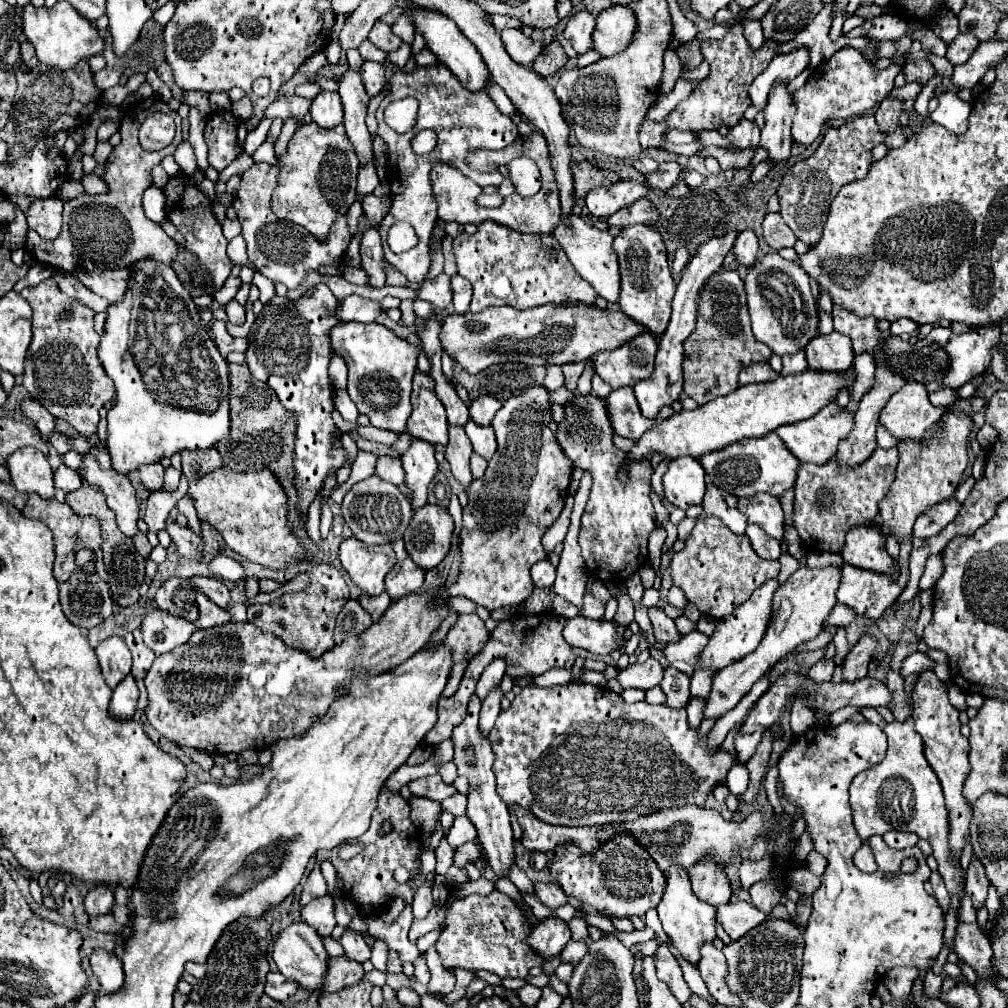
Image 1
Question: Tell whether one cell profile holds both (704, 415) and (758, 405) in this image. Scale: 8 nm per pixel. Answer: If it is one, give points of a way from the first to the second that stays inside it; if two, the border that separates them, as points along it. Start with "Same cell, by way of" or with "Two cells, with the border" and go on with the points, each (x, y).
Same cell, by way of (752, 405)

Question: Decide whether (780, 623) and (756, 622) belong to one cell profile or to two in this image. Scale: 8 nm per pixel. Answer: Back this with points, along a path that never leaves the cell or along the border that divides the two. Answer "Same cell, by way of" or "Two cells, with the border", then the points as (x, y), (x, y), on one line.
Two cells, with the border (741, 659), (743, 656), (753, 652), (760, 644), (762, 637), (765, 636), (766, 629), (769, 628), (770, 617), (773, 617), (773, 600), (780, 584)

